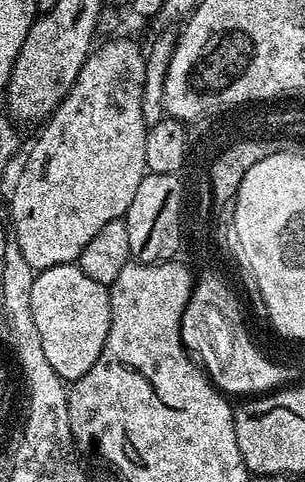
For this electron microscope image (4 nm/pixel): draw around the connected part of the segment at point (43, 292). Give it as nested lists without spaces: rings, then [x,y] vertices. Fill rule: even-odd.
[[[78,265],[54,266],[40,270],[30,279],[29,308],[41,336],[45,359],[64,380],[85,376],[101,356],[111,323],[111,296],[108,287],[89,280]]]

